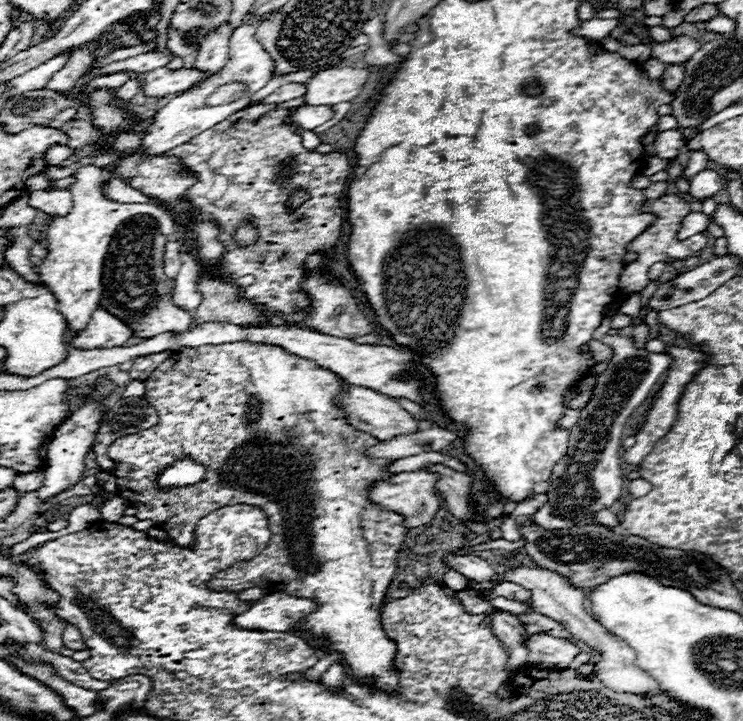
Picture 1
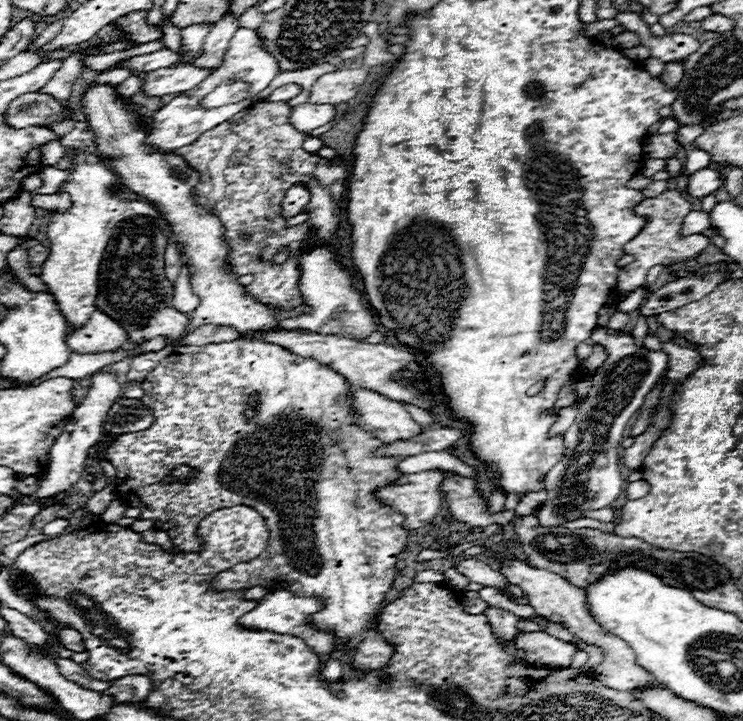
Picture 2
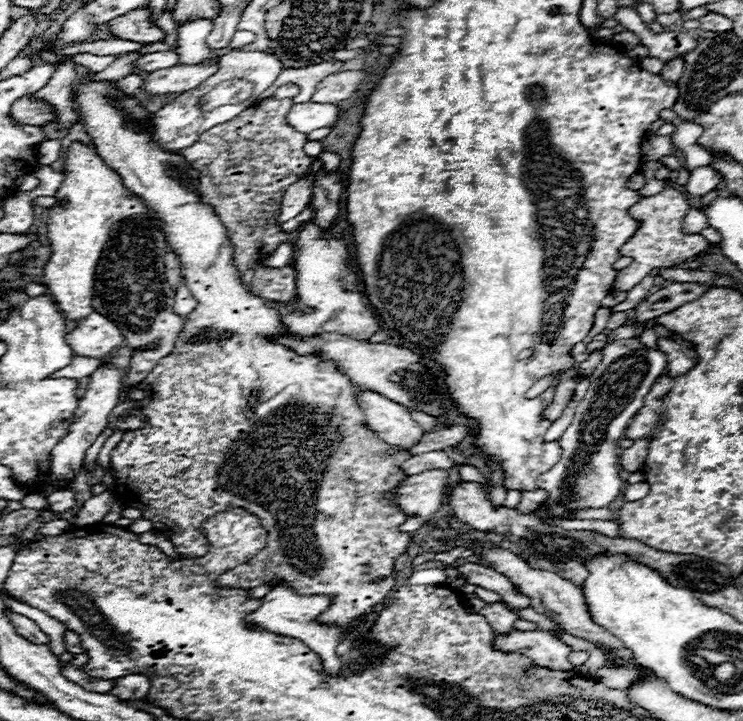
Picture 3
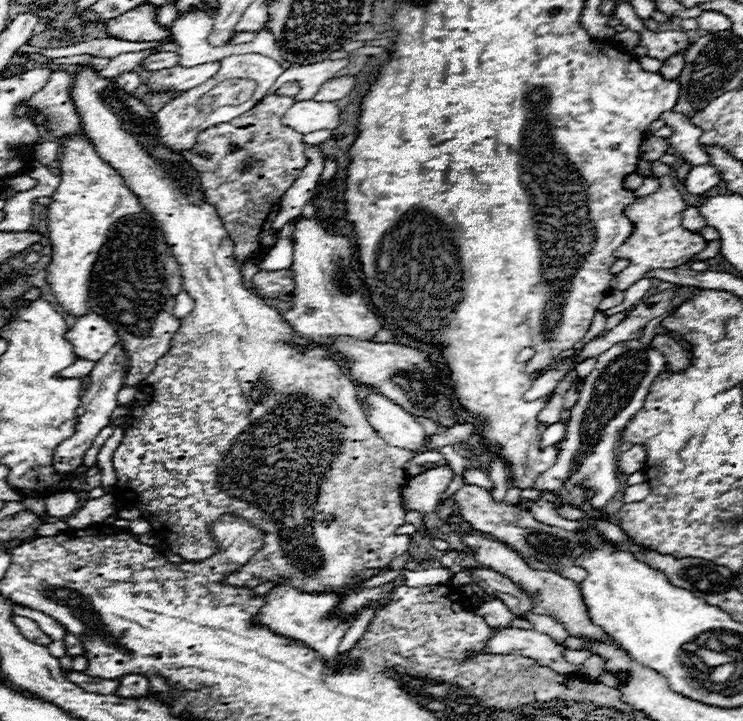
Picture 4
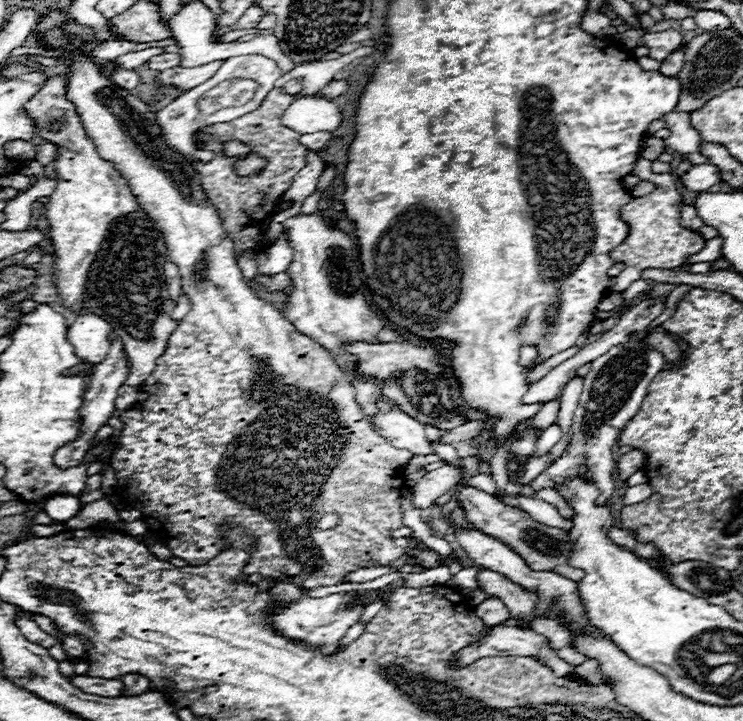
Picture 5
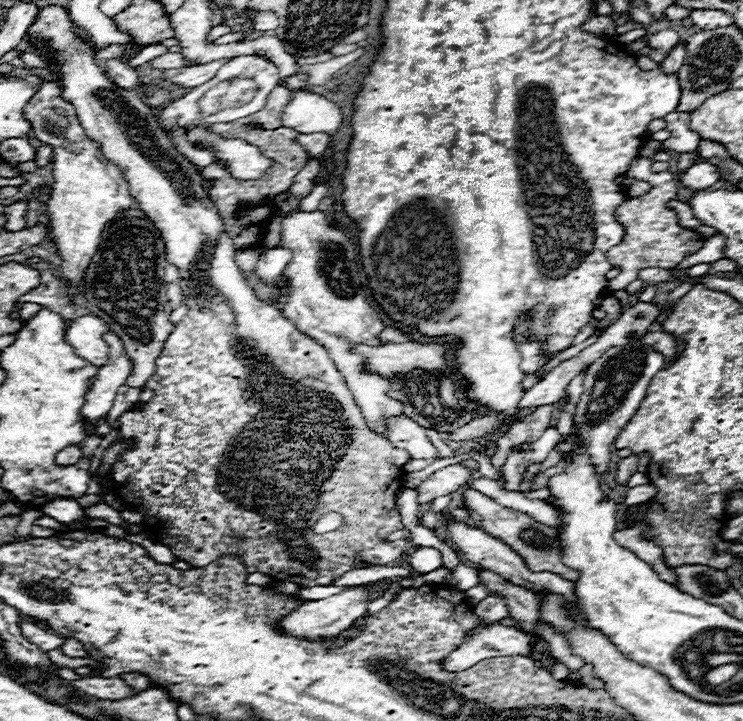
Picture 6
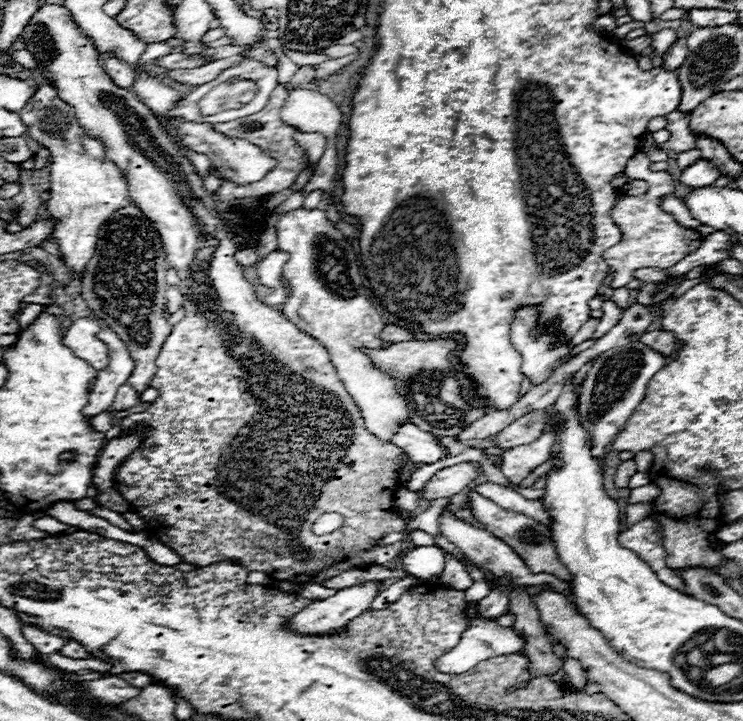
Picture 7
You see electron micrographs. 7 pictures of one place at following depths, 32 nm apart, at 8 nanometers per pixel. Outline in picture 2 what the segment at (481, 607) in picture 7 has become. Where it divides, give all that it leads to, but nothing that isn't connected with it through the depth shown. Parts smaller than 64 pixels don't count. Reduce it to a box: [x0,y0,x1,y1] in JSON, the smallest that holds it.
[484,608,522,642]

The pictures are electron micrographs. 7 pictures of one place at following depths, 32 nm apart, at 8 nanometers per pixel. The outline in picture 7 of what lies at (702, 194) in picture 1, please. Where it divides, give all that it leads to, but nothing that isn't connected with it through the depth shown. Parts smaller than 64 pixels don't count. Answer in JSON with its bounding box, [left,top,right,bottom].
[678,160,720,188]

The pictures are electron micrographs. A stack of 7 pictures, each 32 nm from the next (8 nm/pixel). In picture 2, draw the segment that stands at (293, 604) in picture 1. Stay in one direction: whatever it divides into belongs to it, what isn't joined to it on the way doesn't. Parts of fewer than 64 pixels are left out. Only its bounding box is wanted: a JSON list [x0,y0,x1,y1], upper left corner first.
[238,590,348,682]

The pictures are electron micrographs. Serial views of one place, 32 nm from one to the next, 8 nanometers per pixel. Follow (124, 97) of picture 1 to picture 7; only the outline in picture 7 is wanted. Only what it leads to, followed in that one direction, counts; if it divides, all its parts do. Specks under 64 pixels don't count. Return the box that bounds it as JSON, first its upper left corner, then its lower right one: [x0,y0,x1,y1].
[104,58,136,88]

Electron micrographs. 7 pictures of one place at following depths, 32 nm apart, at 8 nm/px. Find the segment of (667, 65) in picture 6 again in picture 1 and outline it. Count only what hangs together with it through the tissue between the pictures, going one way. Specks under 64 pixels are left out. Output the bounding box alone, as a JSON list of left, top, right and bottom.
[662,66,684,92]

